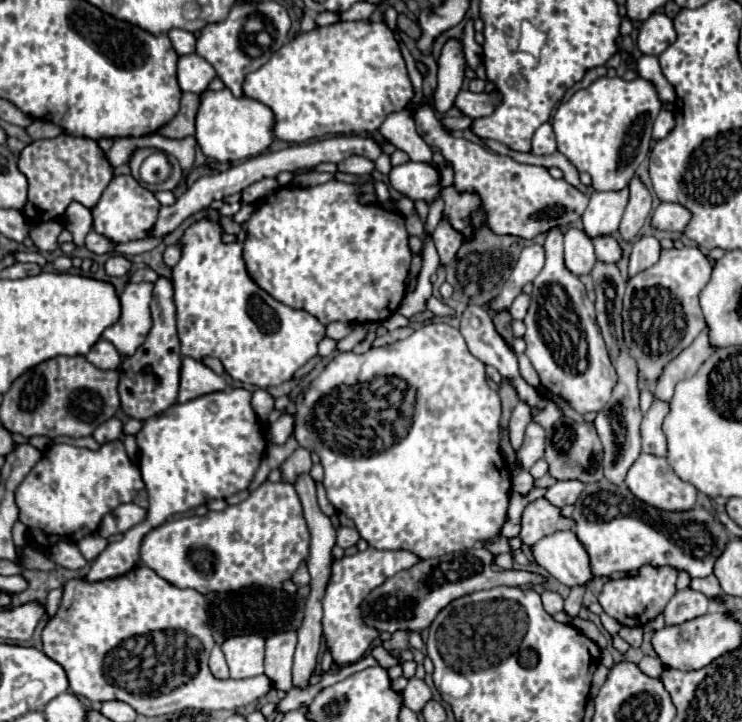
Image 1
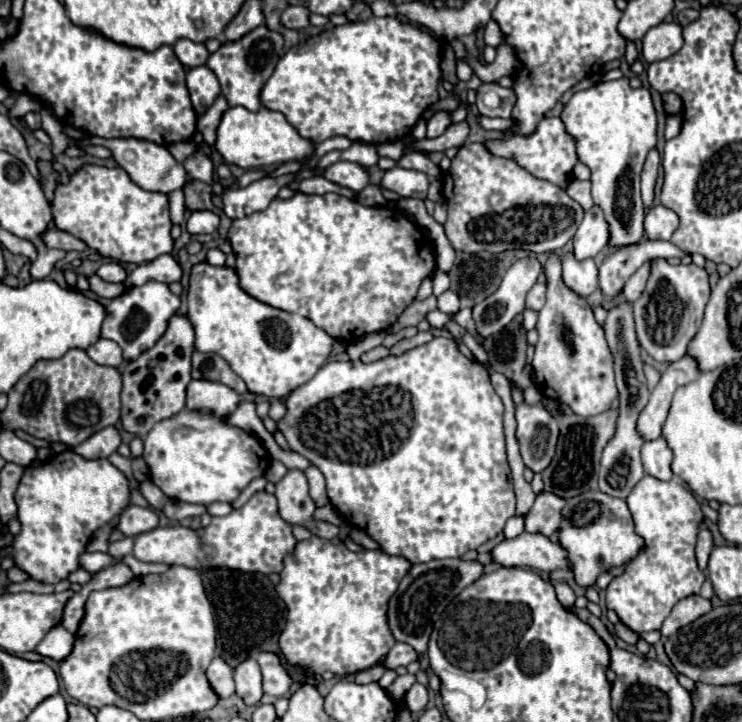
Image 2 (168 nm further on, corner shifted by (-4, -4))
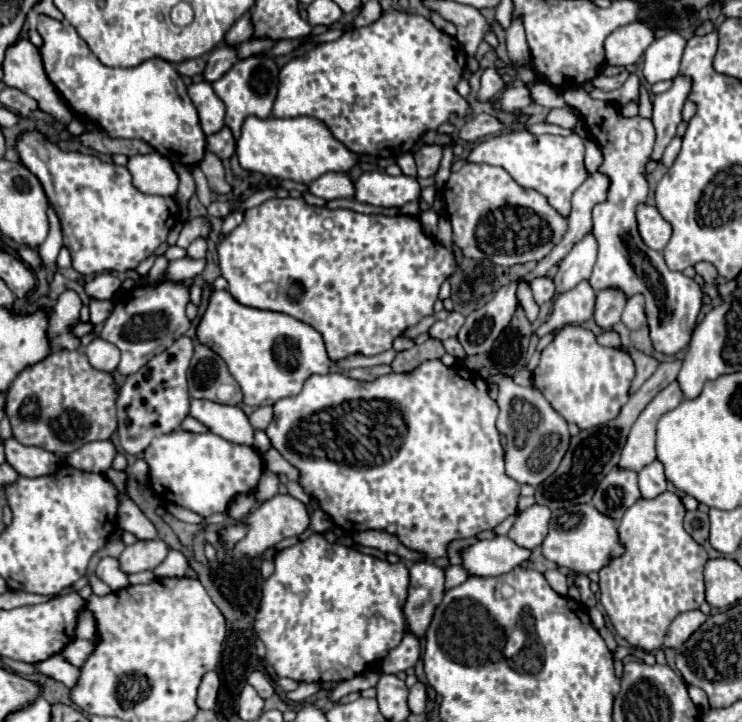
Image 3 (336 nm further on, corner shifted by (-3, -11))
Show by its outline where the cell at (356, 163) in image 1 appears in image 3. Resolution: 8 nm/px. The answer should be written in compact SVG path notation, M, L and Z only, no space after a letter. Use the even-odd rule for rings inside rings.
M324 173L310 183L310 193L326 201L340 197L354 197L354 181L346 173Z

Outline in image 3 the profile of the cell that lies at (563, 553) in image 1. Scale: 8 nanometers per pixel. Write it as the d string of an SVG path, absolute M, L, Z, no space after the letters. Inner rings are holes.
M510 537L478 541L464 551L464 569L470 575L498 577L532 559L532 551L516 545Z

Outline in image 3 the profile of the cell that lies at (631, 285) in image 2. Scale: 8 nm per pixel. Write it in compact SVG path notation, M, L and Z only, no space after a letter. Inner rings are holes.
M632 295L626 303L626 309L622 313L622 323L628 329L638 329L640 325L644 325L644 299L640 299L640 295Z

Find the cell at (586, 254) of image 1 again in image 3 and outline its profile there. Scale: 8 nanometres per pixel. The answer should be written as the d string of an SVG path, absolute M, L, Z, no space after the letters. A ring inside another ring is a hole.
M580 281L574 289L564 291L554 301L552 315L534 331L536 337L544 337L562 325L580 325L588 321L594 313L596 291L590 281Z

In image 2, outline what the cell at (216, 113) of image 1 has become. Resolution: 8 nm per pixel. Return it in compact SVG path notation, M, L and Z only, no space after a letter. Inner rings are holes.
M229 108L221 124L217 128L217 152L235 166L241 168L263 168L271 164L283 164L283 162L303 162L309 160L315 152L315 142L303 138L281 112L261 108L259 112L249 112L247 108Z

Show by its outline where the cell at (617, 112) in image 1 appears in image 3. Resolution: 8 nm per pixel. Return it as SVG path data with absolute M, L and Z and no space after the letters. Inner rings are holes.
M582 87L564 91L564 101L578 109L588 137L598 143L602 151L598 171L610 181L606 201L598 203L592 211L592 233L598 241L598 261L594 265L590 283L596 291L604 287L620 287L626 295L642 293L646 297L646 321L654 351L662 355L678 355L690 343L696 329L696 319L702 309L702 289L694 279L682 275L680 271L668 269L664 255L652 251L638 233L636 209L646 201L648 195L646 163L654 145L652 121L640 115L624 117L614 103L592 99Z

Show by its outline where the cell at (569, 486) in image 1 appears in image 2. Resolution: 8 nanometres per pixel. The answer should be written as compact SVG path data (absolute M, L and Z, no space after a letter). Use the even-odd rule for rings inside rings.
M541 492L533 504L533 508L525 514L525 532L531 534L543 534L543 536L551 536L561 522L561 510L565 506L567 500L549 494L549 492Z

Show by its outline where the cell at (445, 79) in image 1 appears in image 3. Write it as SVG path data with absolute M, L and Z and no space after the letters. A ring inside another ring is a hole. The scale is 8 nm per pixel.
M432 143L432 145L422 145L416 153L414 159L418 161L418 177L430 177L438 171L440 161L442 161L442 145Z

